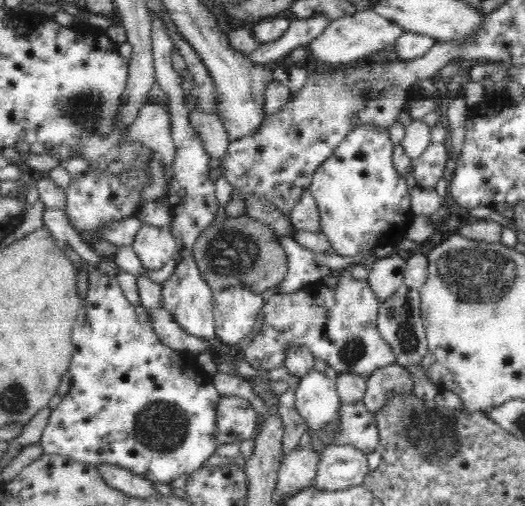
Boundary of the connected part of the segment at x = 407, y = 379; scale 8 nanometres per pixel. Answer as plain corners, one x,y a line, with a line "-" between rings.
391,364
387,367
374,370
371,376
367,378
367,387
365,396
363,398
366,403
366,409
376,416
377,412
389,401
389,396
396,393
396,395
405,395
411,393
412,390
412,377
406,368
398,368
396,364

